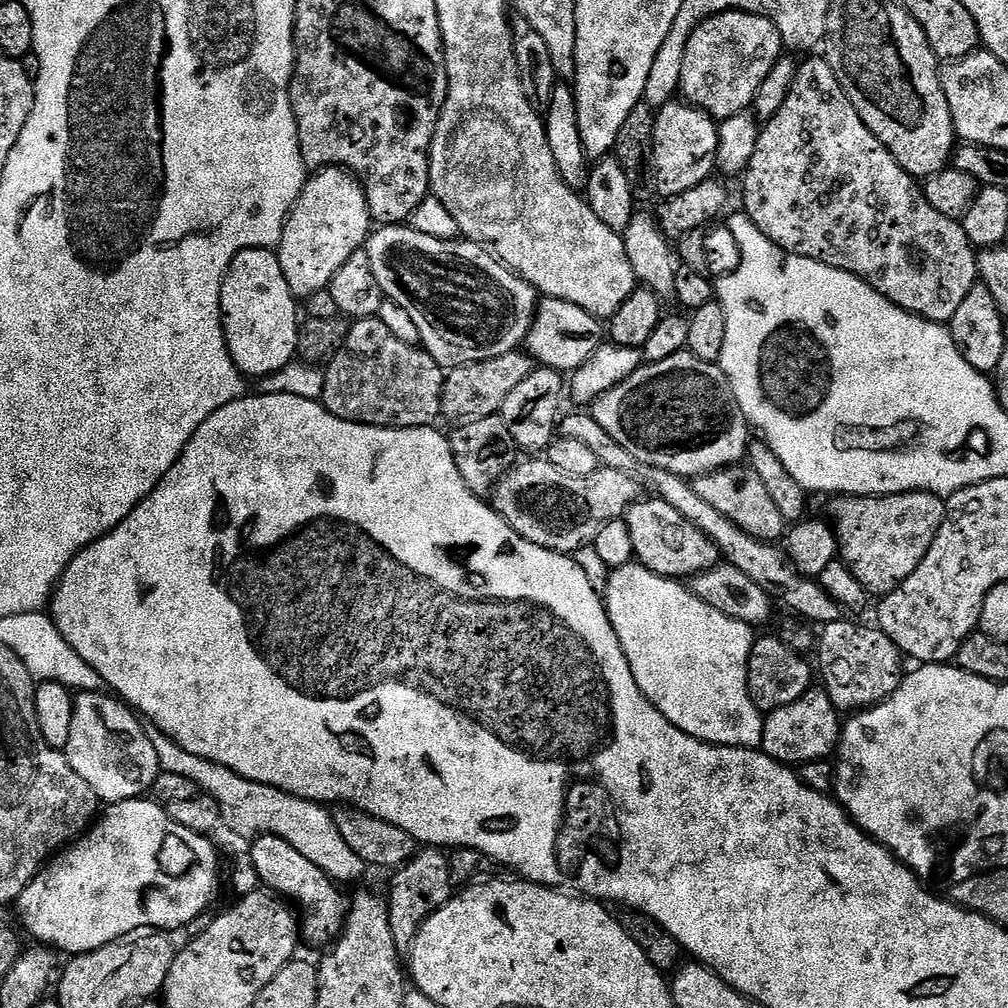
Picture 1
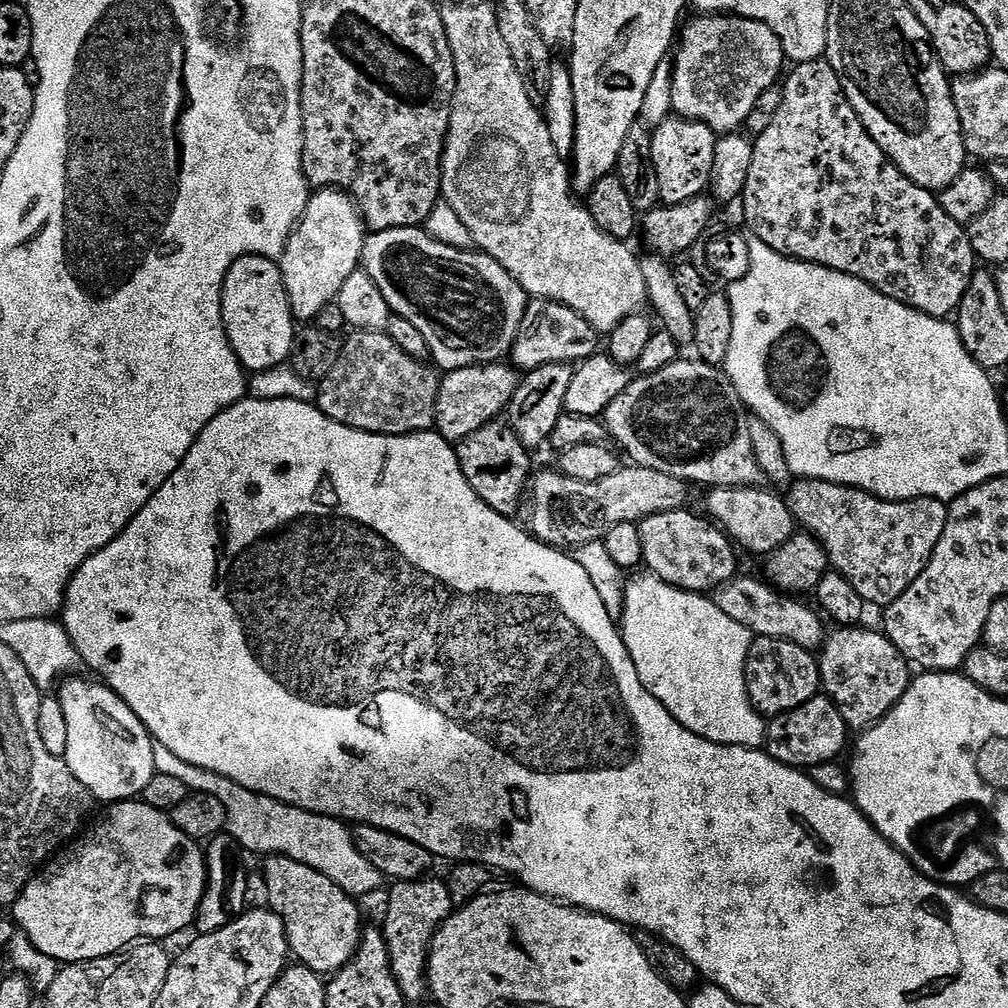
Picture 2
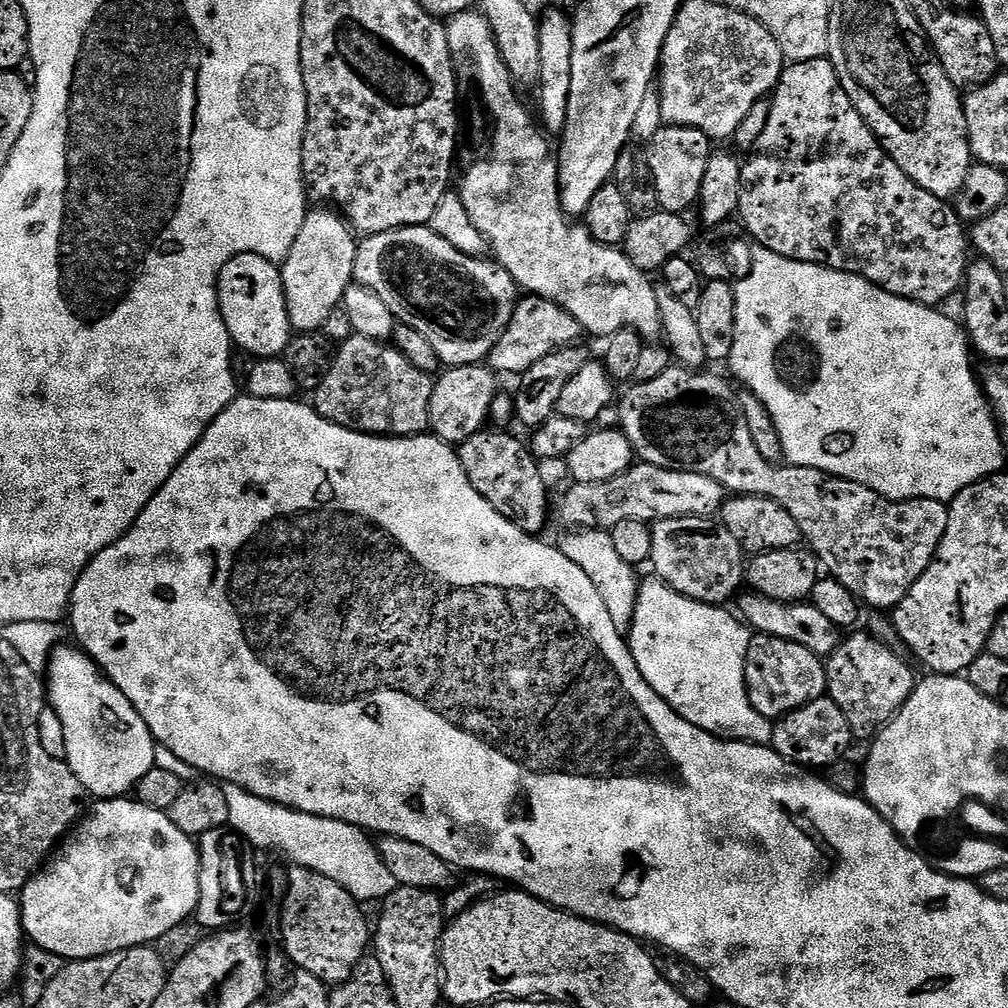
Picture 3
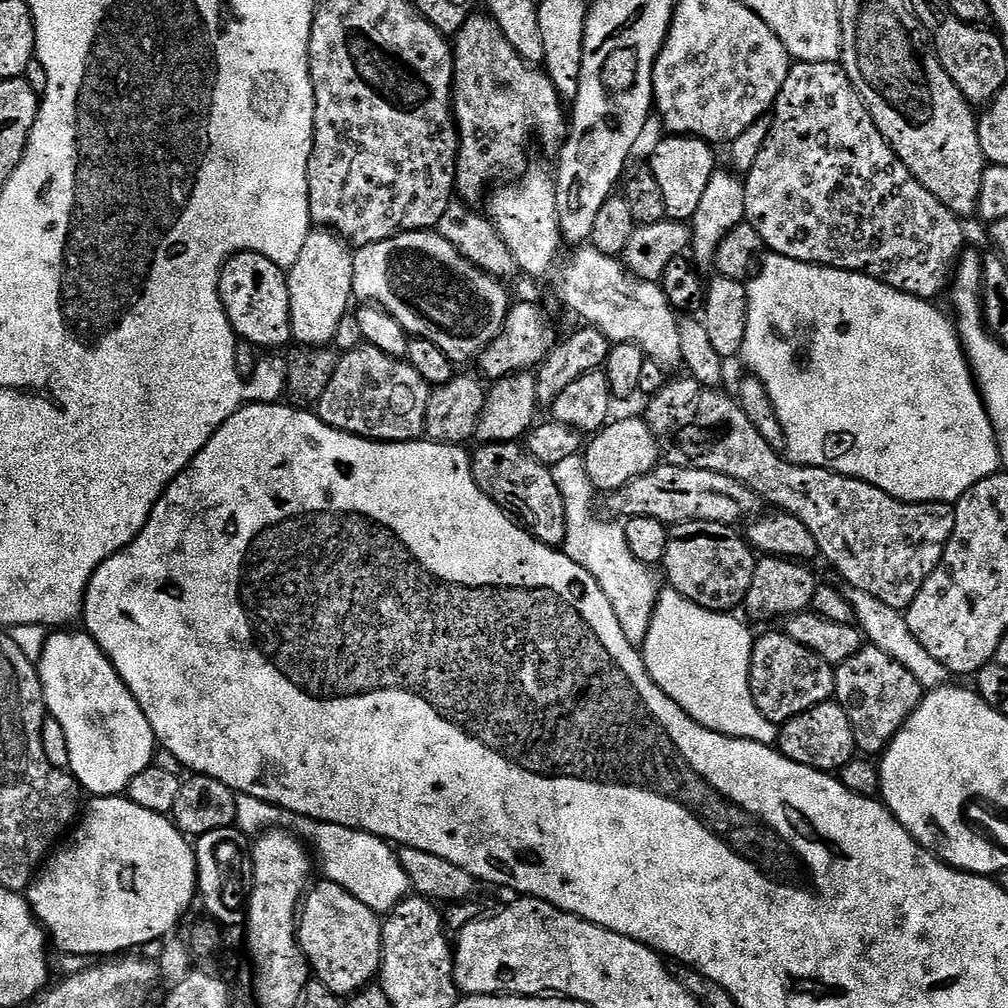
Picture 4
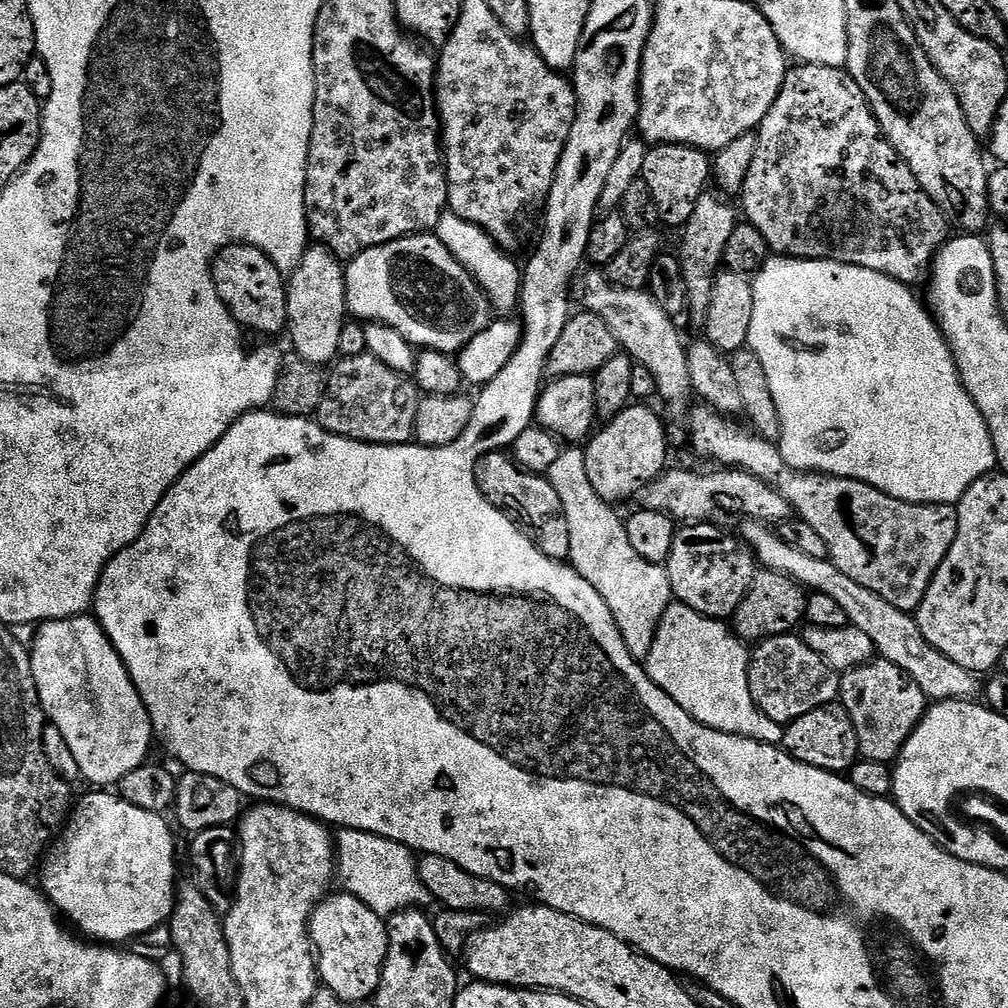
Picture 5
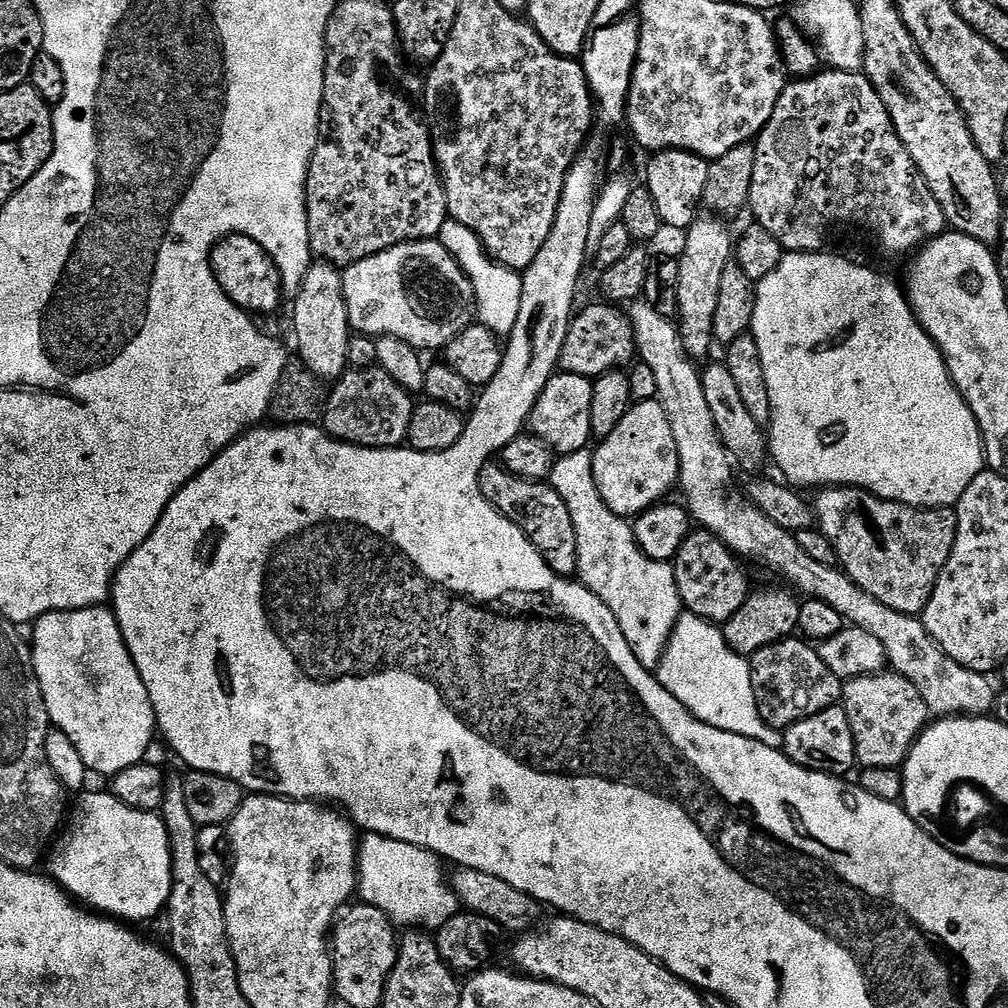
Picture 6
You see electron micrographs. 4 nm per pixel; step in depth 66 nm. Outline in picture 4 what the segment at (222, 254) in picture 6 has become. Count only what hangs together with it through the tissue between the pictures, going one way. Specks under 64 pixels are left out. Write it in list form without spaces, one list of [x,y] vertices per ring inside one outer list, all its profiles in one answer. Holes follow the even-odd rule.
[[[238,252],[220,271],[220,297],[232,329],[241,341],[249,340],[260,348],[280,348],[292,340],[288,277],[272,260],[263,252]]]

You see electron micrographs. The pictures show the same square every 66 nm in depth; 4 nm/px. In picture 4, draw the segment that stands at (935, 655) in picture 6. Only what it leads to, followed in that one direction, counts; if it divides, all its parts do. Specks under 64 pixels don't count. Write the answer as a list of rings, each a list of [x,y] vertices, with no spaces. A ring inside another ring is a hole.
[[[580,246],[575,249],[572,261],[560,272],[560,296],[564,304],[576,316],[581,316],[585,325],[597,328],[613,344],[633,344],[644,351],[647,359],[658,362],[665,370],[680,368],[682,350],[678,346],[680,323],[677,313],[672,311],[666,294],[659,283],[651,284],[632,275],[623,263],[615,256],[607,256],[591,246]],[[851,586],[847,587],[844,593],[851,604],[853,617],[861,635],[873,647],[890,654],[890,658],[894,658],[894,662],[906,666],[906,670],[910,670],[910,674],[914,674],[914,678],[918,678],[918,682],[926,690],[942,688],[949,683],[948,668],[942,666],[942,662],[938,662],[938,658],[930,658],[927,650],[922,650],[922,642],[918,642],[910,634],[907,617],[899,609],[890,607],[881,599],[874,598],[873,595]]]

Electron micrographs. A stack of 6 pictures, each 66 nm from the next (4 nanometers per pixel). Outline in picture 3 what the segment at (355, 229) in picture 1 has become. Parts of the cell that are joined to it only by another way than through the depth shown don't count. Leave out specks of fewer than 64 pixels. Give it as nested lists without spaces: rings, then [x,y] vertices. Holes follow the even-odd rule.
[[[316,206],[305,215],[302,230],[298,230],[298,238],[294,238],[294,246],[290,246],[290,250],[283,257],[284,264],[282,263],[280,268],[280,277],[286,294],[286,310],[292,327],[297,333],[320,332],[326,318],[330,318],[330,314],[335,308],[343,305],[346,290],[353,284],[356,274],[354,262],[357,247],[357,237],[339,211],[328,206]]]

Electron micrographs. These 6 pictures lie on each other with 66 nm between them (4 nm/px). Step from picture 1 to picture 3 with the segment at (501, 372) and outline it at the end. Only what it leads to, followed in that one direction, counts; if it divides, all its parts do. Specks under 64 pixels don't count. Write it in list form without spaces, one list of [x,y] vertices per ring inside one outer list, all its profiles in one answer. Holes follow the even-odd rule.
[[[483,363],[467,364],[457,368],[448,368],[435,377],[430,394],[428,426],[431,435],[437,436],[445,444],[459,446],[475,432],[489,423],[492,404],[495,402],[497,373]]]

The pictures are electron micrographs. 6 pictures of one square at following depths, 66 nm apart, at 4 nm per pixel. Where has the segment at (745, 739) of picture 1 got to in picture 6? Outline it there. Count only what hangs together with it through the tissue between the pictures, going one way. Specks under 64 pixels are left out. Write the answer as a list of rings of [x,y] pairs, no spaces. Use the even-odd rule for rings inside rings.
[[[689,611],[681,614],[672,627],[672,637],[664,647],[654,675],[666,691],[674,694],[674,698],[702,722],[730,734],[742,734],[742,738],[754,738],[754,742],[762,742],[762,746],[783,749],[783,731],[771,728],[762,714],[758,714],[751,663],[730,647],[723,631],[712,621]]]

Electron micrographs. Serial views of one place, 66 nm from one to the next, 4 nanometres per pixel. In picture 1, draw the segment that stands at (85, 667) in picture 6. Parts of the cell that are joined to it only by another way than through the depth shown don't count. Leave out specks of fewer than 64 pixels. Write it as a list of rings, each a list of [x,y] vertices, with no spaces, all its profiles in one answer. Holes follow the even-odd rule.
[[[81,692],[75,697],[66,755],[72,769],[101,801],[116,804],[119,800],[139,800],[151,793],[152,783],[162,771],[158,754],[154,754],[154,746],[150,746],[137,713],[115,695],[104,695]]]

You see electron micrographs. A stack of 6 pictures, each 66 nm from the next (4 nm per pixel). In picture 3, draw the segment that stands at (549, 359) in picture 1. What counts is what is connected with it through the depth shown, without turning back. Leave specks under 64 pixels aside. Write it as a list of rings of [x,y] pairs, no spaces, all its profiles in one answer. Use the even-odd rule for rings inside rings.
[[[528,294],[517,299],[516,309],[510,318],[510,326],[506,326],[494,350],[490,350],[486,364],[497,374],[509,372],[513,378],[516,378],[526,370],[530,370],[534,362],[542,362],[546,354],[557,352],[559,348],[573,347],[579,341],[576,340],[579,336],[582,336],[582,329],[574,314],[570,314],[565,308],[546,298]]]

